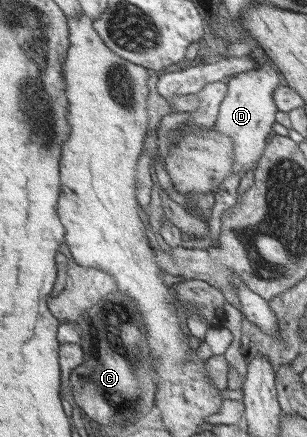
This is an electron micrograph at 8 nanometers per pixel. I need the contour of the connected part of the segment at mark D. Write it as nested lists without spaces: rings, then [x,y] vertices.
[[[259,52],[255,53],[255,56],[252,57],[254,60],[258,60],[255,67],[230,78],[228,96],[224,97],[220,112],[213,123],[214,130],[234,139],[235,151],[232,173],[246,173],[246,171],[256,168],[268,145],[266,141],[274,135],[272,124],[274,123],[276,105],[272,101],[272,94],[278,85],[283,84],[283,79],[271,59]]]

